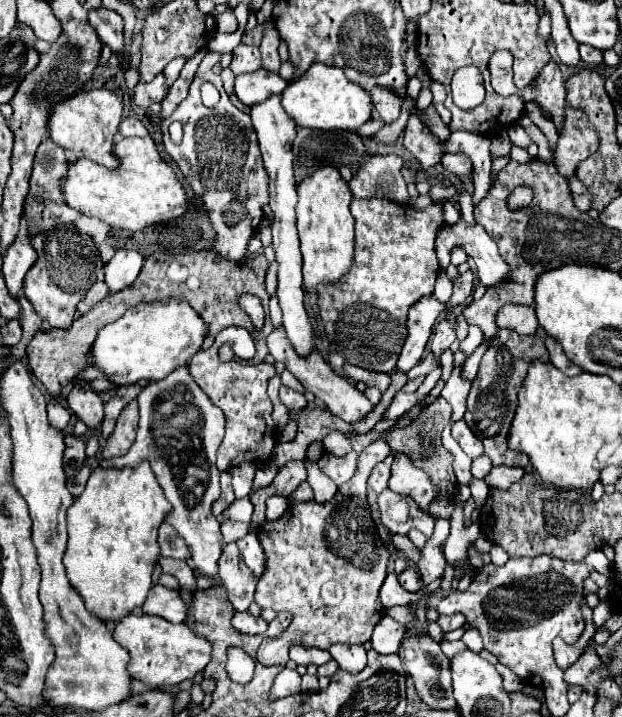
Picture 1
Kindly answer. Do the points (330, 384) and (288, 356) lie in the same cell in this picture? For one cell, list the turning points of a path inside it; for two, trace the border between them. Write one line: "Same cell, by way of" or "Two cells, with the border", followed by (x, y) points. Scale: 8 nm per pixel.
Same cell, by way of (309, 375)

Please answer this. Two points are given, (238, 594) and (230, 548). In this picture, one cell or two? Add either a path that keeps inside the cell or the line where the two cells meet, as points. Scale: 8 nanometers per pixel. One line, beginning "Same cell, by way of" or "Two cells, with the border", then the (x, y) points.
Same cell, by way of (234, 571)

